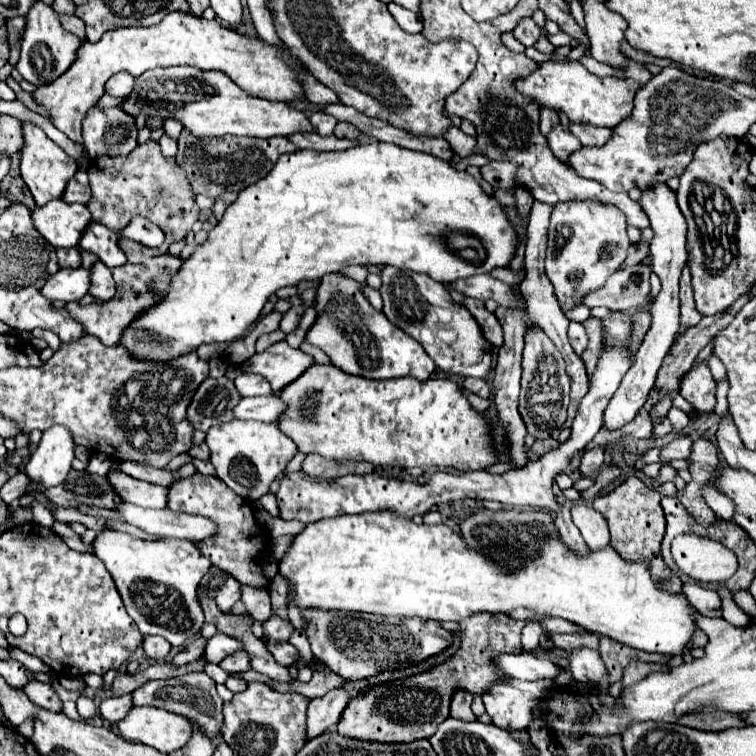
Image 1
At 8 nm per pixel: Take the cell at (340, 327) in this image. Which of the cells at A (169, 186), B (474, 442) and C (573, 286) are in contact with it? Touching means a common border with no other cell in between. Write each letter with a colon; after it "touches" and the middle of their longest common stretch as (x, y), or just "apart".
A: apart
B: touches (378, 379)
C: apart

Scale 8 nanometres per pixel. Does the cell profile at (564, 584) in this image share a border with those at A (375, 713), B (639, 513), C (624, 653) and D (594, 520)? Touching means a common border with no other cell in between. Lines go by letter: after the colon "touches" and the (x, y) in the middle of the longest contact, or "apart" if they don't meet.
A: touches (484, 612)
B: touches (646, 567)
C: touches (635, 647)
D: touches (600, 549)

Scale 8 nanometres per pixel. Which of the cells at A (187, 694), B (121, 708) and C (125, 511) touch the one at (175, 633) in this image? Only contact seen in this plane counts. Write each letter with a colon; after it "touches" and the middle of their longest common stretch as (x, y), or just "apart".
A: apart
B: apart
C: touches (178, 537)

